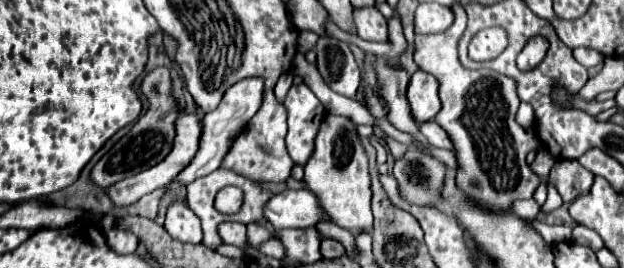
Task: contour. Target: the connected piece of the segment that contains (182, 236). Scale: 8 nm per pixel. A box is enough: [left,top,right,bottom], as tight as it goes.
[165,201,203,243]

